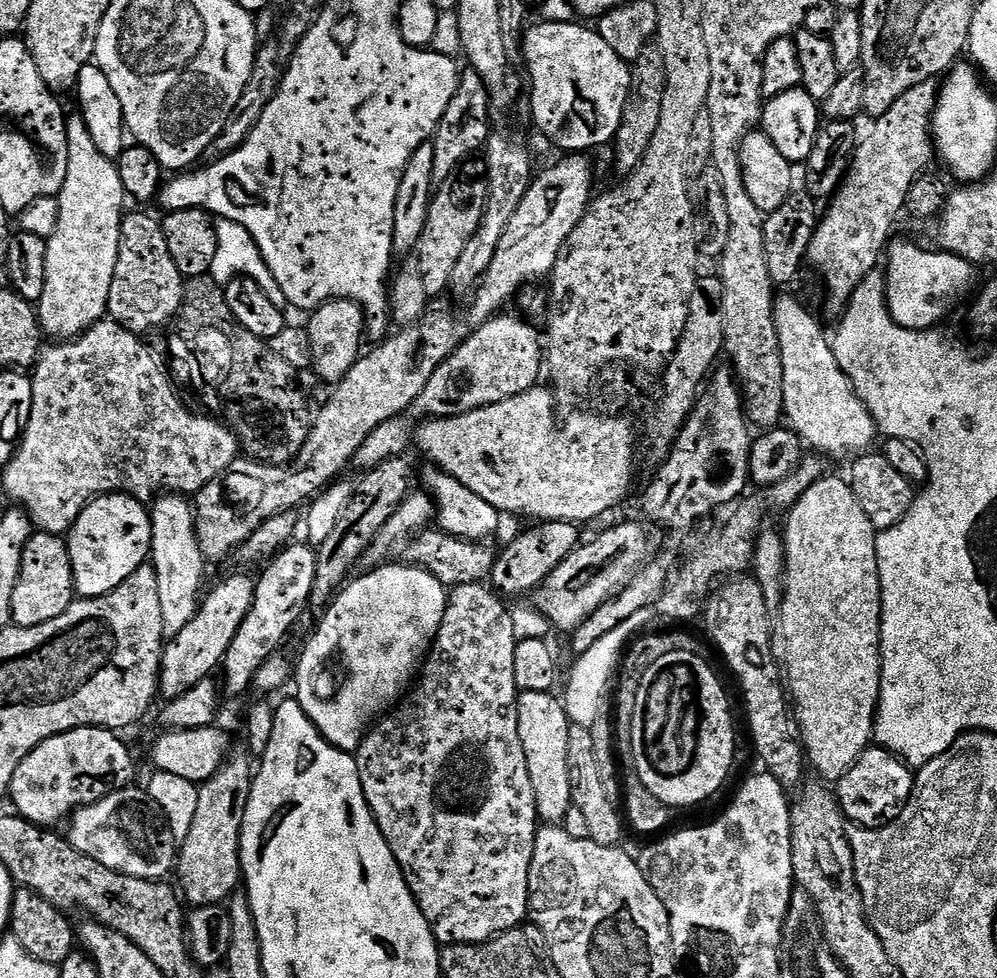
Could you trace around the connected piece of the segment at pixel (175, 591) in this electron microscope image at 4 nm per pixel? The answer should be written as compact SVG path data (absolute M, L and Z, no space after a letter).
M164 494L151 505L152 551L150 563L158 578L158 602L162 605L165 637L171 638L194 618L200 606L206 561L196 536L196 514L183 495Z

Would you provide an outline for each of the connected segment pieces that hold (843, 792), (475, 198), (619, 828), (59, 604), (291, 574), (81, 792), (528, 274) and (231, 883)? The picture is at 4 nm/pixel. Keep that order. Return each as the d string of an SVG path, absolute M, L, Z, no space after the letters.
M869 746L850 766L850 770L835 785L834 795L840 804L845 821L861 828L883 828L900 817L900 812L912 797L913 769L899 756L892 755L886 748Z
M453 178L444 181L435 189L428 206L422 238L414 249L414 254L422 266L422 283L425 284L426 294L430 298L439 297L449 291L454 262L458 262L458 254L466 250L466 242L470 242L472 235L478 230L480 215L484 212L484 199L487 196L488 186L483 179Z
M572 724L570 730L570 750L566 750L566 762L570 766L570 794L572 806L582 810L590 829L588 839L598 842L598 846L617 847L624 836L626 820L622 815L622 787L616 777L617 761L613 753L596 741L593 729L587 724Z
M33 531L22 550L18 582L14 586L11 623L18 628L42 626L50 618L58 618L72 605L76 583L68 553L68 541L55 532Z
M301 542L289 543L280 549L263 565L264 573L255 577L256 589L254 602L242 618L242 626L238 626L238 634L234 634L234 642L230 642L230 650L226 650L222 673L222 692L225 697L240 696L252 688L252 679L266 662L266 658L277 655L284 644L284 639L292 632L292 627L300 620L304 607L309 607L312 599L314 570L316 569L316 548Z
M71 728L68 732L58 734L54 738L46 738L33 752L14 770L14 778L8 787L10 804L13 804L15 815L32 824L56 826L59 820L67 821L79 808L90 806L118 790L129 787L133 783L132 775L136 772L136 764L132 761L132 752L119 740L117 733L111 728Z
M568 154L560 159L564 160L550 165L541 176L539 173L533 179L530 190L526 190L526 198L522 198L522 206L518 206L514 218L510 218L510 226L506 226L506 234L502 234L502 242L498 242L498 250L482 283L471 293L472 305L468 308L468 320L473 329L481 328L487 320L497 315L503 309L500 307L512 295L513 299L525 285L535 281L532 280L535 276L547 277L551 273L566 238L574 234L574 226L578 226L588 211L594 196L589 157Z
M229 755L224 765L199 785L194 823L190 826L190 834L186 834L186 838L178 844L174 876L180 879L179 895L192 908L204 908L208 904L223 905L242 884L240 831L244 811L250 802L254 768L248 765L247 755L236 755Z

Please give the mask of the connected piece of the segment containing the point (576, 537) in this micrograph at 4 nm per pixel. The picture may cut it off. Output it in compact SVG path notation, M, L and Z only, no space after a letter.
M545 520L532 527L536 528L526 529L521 536L514 537L504 549L496 552L490 584L501 597L535 593L544 579L582 543L580 532L576 529L579 527L570 520Z

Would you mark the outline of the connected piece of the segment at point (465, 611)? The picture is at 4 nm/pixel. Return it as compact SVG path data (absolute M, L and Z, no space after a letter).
M487 583L455 585L447 593L447 600L445 617L442 618L435 639L431 641L430 651L418 673L418 683L383 719L373 723L354 753L364 797L376 819L376 825L382 830L416 904L428 919L428 925L432 927L437 941L444 946L481 944L483 940L490 940L493 936L525 923L529 915L530 862L534 858L534 842L538 831L534 786L530 786L530 770L526 770L526 754L522 750L522 738L518 734L518 689L514 682L514 650L517 638L509 605L504 605L507 603Z

